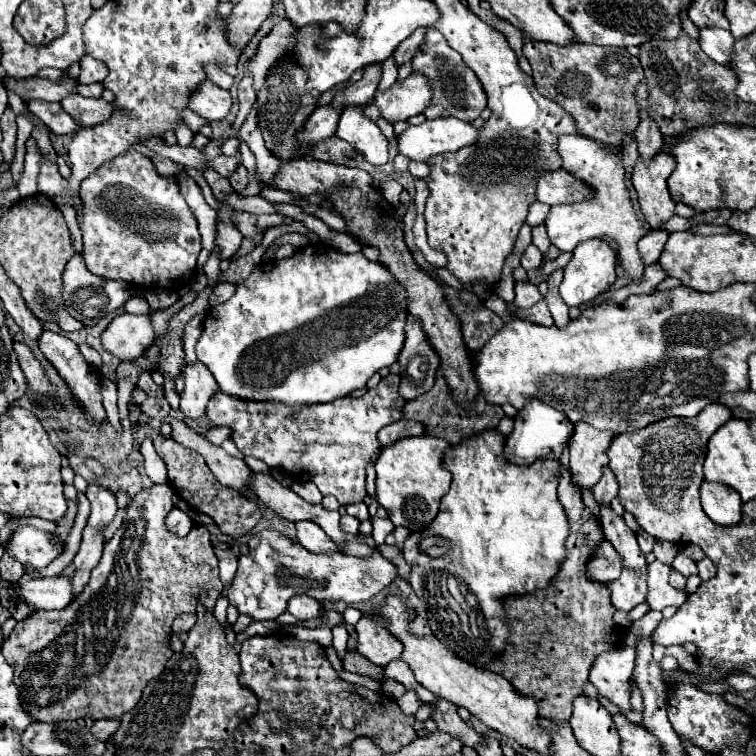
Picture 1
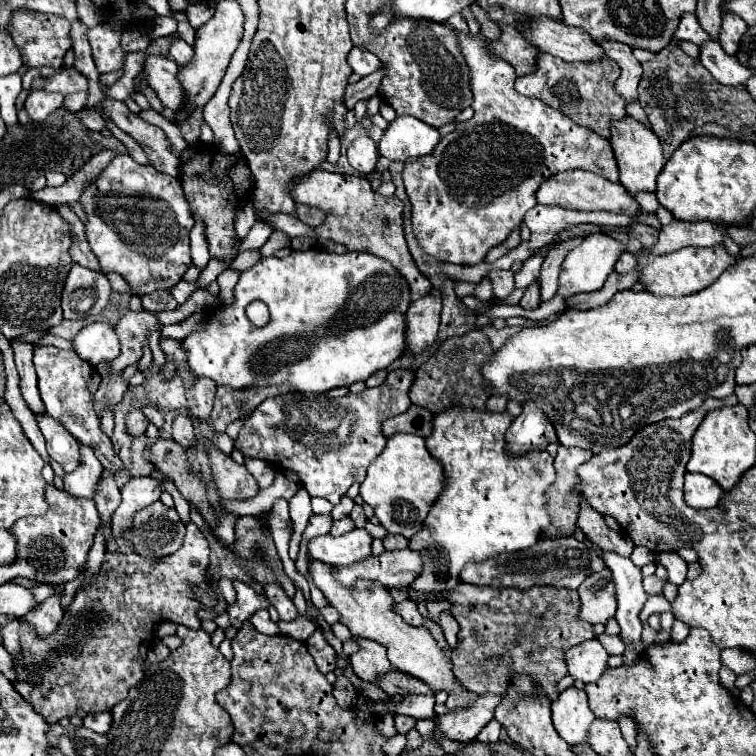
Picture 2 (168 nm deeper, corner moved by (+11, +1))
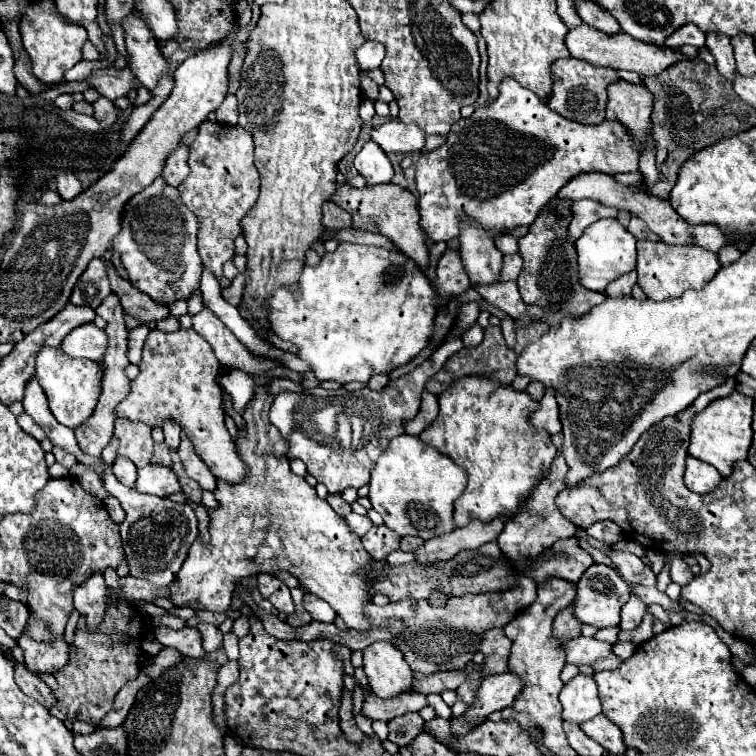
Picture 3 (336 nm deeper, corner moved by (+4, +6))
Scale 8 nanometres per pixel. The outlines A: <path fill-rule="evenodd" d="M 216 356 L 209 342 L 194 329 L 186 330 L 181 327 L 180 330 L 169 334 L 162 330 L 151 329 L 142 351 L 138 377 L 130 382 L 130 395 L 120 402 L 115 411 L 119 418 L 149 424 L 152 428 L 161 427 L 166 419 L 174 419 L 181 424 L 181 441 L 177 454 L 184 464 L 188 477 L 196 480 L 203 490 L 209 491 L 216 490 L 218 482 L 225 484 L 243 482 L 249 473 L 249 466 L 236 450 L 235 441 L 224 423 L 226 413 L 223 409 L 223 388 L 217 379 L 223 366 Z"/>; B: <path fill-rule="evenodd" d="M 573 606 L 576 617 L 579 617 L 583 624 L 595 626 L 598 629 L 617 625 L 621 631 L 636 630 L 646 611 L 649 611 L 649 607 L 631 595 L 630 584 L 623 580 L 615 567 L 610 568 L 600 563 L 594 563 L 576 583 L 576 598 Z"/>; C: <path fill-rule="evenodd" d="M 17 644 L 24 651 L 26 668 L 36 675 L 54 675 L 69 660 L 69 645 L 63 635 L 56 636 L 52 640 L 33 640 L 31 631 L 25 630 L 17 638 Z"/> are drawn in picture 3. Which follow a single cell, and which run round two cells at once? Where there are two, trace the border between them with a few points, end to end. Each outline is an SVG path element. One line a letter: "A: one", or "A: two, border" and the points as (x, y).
A: two, border (182, 432), (194, 444), (195, 451), (218, 481)
B: two, border (631, 595), (620, 610), (618, 624)
C: one

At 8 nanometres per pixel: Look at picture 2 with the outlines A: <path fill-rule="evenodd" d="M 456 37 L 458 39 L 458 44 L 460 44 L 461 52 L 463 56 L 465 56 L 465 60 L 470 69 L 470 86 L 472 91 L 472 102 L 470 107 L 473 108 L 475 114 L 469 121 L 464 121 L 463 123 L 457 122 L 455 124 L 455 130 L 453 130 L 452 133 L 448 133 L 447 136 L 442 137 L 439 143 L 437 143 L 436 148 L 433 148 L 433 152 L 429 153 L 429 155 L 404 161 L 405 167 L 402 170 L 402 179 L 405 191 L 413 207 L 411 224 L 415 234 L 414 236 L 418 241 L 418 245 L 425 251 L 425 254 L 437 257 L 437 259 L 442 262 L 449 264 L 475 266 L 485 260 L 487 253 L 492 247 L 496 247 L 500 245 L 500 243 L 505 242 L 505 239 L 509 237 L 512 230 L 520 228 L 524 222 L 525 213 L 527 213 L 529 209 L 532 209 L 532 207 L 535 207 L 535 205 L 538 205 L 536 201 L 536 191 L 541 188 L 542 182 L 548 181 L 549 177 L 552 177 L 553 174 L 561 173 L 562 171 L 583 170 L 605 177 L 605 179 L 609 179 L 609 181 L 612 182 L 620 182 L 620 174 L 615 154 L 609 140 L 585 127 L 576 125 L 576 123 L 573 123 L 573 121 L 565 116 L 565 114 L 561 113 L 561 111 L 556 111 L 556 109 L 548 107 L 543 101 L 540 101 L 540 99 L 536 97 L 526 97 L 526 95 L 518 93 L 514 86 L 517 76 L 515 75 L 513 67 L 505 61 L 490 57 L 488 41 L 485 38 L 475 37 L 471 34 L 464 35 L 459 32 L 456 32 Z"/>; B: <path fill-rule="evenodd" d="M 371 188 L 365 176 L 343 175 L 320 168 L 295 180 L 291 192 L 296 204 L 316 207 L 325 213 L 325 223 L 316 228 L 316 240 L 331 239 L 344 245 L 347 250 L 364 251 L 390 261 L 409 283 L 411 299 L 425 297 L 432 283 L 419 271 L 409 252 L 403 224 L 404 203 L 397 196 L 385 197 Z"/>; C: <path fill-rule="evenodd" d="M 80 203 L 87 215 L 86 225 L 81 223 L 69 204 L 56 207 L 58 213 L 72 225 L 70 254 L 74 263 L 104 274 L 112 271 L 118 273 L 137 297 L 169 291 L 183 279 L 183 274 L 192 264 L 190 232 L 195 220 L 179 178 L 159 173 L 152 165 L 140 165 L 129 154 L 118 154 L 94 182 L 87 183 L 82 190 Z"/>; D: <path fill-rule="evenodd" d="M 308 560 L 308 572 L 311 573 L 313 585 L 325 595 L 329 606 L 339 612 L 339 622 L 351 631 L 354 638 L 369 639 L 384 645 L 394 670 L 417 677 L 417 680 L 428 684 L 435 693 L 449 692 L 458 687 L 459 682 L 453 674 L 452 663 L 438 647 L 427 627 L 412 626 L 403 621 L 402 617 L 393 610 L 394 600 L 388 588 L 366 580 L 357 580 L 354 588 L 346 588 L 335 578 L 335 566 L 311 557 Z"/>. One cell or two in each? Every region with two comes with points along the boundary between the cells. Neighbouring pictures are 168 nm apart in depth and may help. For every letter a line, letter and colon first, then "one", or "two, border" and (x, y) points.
A: one
B: one
C: two, border (84, 225), (86, 240), (102, 271)
D: one

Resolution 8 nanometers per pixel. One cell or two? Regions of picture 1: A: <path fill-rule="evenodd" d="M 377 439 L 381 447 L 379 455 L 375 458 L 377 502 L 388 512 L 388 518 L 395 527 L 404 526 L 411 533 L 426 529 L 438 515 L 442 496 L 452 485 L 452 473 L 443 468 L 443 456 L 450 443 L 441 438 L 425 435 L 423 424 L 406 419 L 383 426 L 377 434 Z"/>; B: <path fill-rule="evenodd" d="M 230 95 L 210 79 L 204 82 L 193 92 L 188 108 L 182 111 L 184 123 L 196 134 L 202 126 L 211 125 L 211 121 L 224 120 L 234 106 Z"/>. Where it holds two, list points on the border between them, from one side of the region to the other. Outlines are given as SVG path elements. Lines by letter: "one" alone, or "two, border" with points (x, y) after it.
A: two, border (424, 435), (402, 437), (381, 449)
B: two, border (187, 108), (199, 114), (210, 121)

